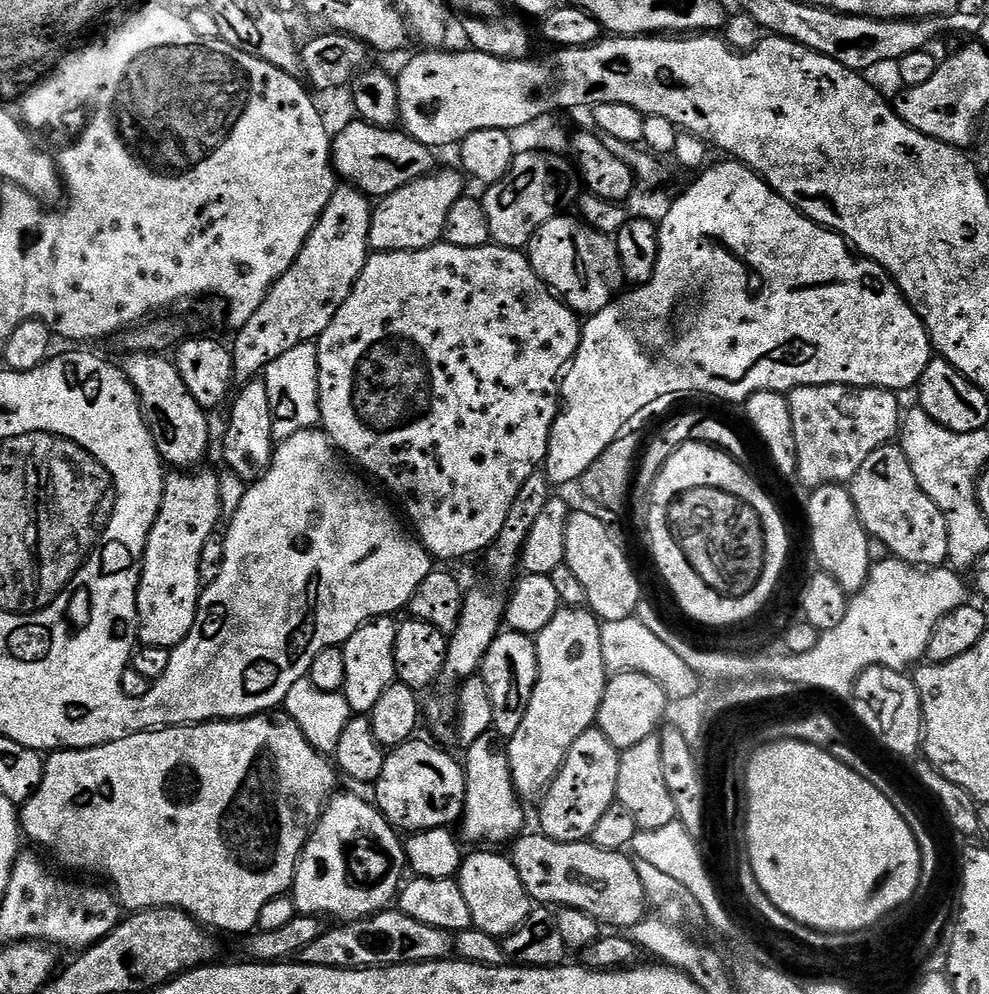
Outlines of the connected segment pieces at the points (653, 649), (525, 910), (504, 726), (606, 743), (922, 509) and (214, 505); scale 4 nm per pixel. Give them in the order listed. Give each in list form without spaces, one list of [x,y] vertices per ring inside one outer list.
[[[639,618],[622,622],[605,620],[600,625],[600,633],[602,634],[602,658],[609,673],[646,674],[654,678],[654,682],[663,686],[664,693],[672,702],[683,702],[701,691],[701,677],[696,676],[694,670],[690,670],[690,666],[686,666],[686,662],[682,662],[682,658],[678,658],[678,654],[674,654],[674,650],[670,650],[666,642],[662,642],[662,638],[658,638],[658,634],[652,633],[647,626],[642,626]]]
[[[496,850],[484,851],[488,852],[472,852],[469,856],[467,853],[461,859],[458,883],[462,890],[462,898],[466,898],[466,906],[470,906],[472,928],[503,938],[528,921],[534,901],[511,859],[507,855],[499,856],[496,853],[499,851]]]
[[[513,630],[501,631],[482,665],[482,675],[494,706],[492,727],[499,736],[507,738],[518,734],[518,726],[522,726],[522,718],[526,718],[526,706],[530,706],[530,698],[534,694],[537,674],[538,658],[533,637]]]
[[[593,726],[585,730],[582,738],[570,746],[560,773],[552,779],[552,785],[539,801],[539,831],[543,835],[563,844],[578,844],[591,838],[603,812],[617,803],[620,753],[621,749],[615,748],[600,728]]]
[[[899,443],[883,444],[866,462],[862,462],[862,470],[850,482],[852,501],[858,510],[858,518],[864,524],[869,537],[873,541],[881,540],[889,548],[891,555],[897,560],[905,560],[921,568],[934,568],[948,560],[948,527],[946,518],[938,506],[918,486],[918,478],[914,478],[914,470],[910,470],[910,462],[900,449]]]
[[[176,474],[164,485],[164,507],[158,510],[156,524],[148,535],[144,568],[140,571],[140,622],[138,640],[141,645],[175,646],[188,635],[198,615],[198,577],[196,563],[202,558],[206,538],[221,527],[220,476]]]

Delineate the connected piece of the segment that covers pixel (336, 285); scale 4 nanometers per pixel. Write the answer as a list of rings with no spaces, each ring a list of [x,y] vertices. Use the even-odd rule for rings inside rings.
[[[344,182],[336,187],[290,270],[274,282],[250,322],[235,333],[236,341],[230,344],[230,351],[237,385],[257,379],[268,364],[274,362],[274,358],[282,358],[286,350],[319,341],[326,326],[334,322],[334,314],[338,314],[342,302],[350,298],[352,287],[368,261],[373,207],[373,201],[351,184]]]

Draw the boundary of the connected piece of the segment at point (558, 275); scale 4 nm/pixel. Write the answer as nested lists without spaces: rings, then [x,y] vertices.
[[[561,214],[543,224],[526,246],[526,255],[544,283],[573,312],[601,312],[607,304],[617,299],[621,291],[620,284],[625,283],[620,255],[615,243],[605,233],[589,228],[579,219],[571,220],[570,217],[571,215]]]

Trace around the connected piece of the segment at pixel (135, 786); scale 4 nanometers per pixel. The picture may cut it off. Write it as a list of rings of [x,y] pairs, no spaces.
[[[283,710],[261,712],[259,716],[249,716],[243,720],[217,720],[174,728],[157,728],[150,732],[130,734],[121,740],[93,748],[53,751],[45,759],[40,789],[29,800],[25,800],[19,809],[20,827],[27,839],[29,836],[34,843],[53,852],[66,867],[109,876],[116,899],[125,909],[144,912],[147,908],[180,908],[205,926],[221,928],[224,932],[248,934],[257,927],[262,906],[266,906],[270,898],[285,895],[295,882],[302,850],[320,820],[322,809],[337,791],[336,776],[338,777],[338,772],[333,761],[325,753],[314,750],[310,742],[306,742],[302,730],[298,730],[298,722],[294,722],[294,718],[290,718]]]

